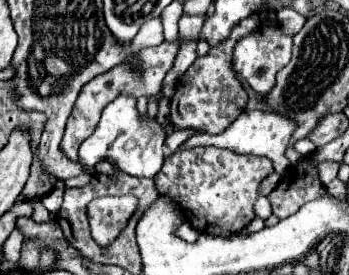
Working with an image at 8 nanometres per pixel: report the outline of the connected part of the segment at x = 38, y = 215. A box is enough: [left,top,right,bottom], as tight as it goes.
[32,199,50,223]

